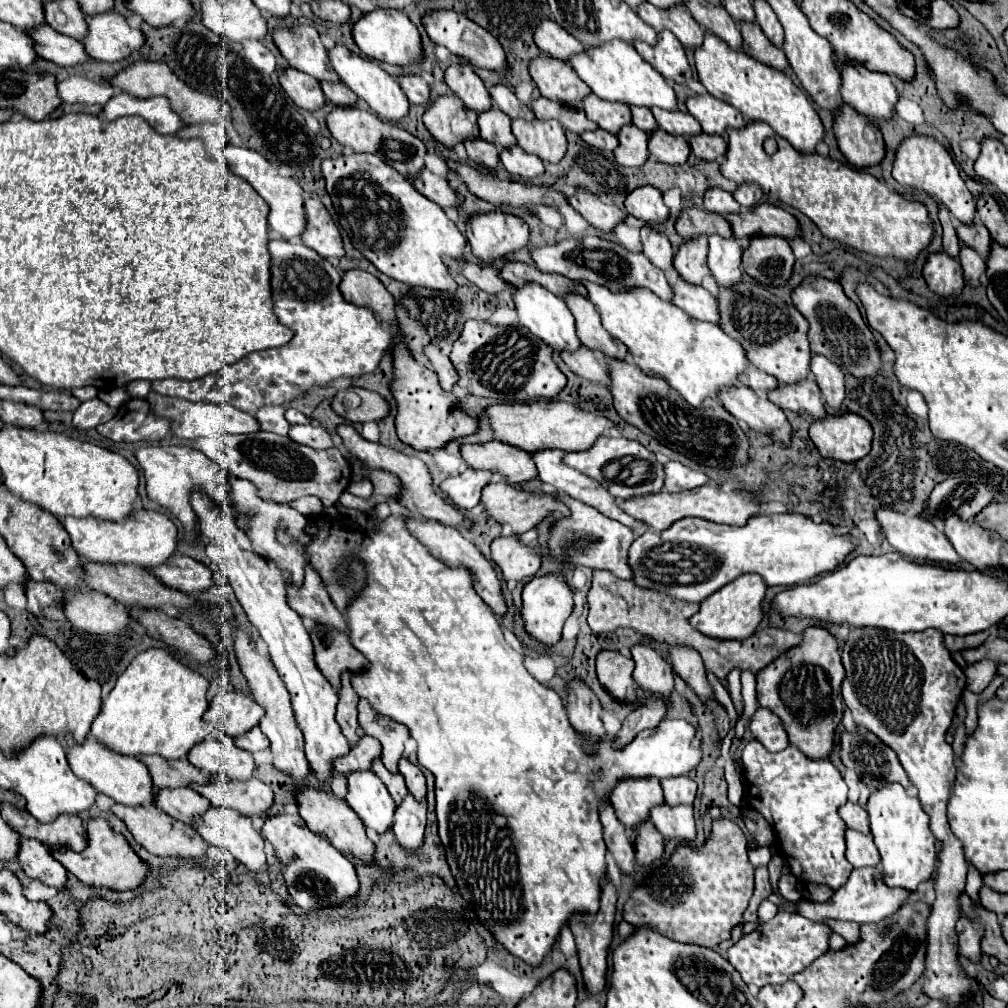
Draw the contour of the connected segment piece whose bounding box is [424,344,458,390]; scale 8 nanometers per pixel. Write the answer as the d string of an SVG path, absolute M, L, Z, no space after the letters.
M428 344L428 346L424 348L424 354L430 358L432 366L436 368L436 374L438 374L438 378L440 378L440 386L442 386L444 390L452 390L452 386L458 382L458 372L456 372L456 368L452 366L450 358L444 356L444 354L440 352L440 348L436 348L434 344Z

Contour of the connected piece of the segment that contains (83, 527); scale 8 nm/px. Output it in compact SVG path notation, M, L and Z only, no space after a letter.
M142 508L130 514L128 518L124 518L122 522L92 520L92 516L90 518L68 516L64 518L62 524L70 534L76 552L80 552L80 556L90 562L110 562L110 564L134 562L152 570L154 566L164 564L176 552L176 536L178 536L176 526L164 512L158 510Z

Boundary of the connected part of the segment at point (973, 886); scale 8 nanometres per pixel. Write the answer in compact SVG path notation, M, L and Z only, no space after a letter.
M968 868L968 880L966 880L966 894L970 896L970 900L974 900L976 906L980 906L980 898L978 892L982 888L982 876L976 872L976 868Z

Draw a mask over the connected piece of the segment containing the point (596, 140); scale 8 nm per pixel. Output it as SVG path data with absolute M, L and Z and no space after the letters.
M596 130L596 132L582 132L580 138L588 142L590 146L596 146L600 150L614 150L618 146L618 138L606 130Z

